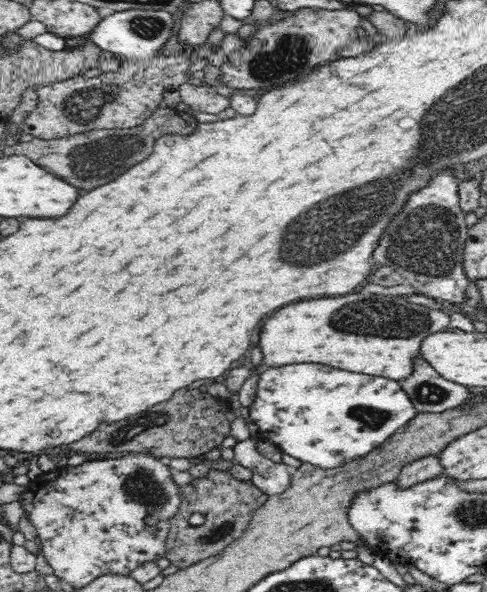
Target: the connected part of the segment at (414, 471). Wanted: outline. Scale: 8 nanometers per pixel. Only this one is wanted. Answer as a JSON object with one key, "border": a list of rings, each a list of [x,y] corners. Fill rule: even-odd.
{"border":[[[431,455],[407,464],[395,482],[405,490],[405,488],[411,488],[415,484],[423,484],[423,482],[440,477],[443,474],[445,473],[439,456]]]}

